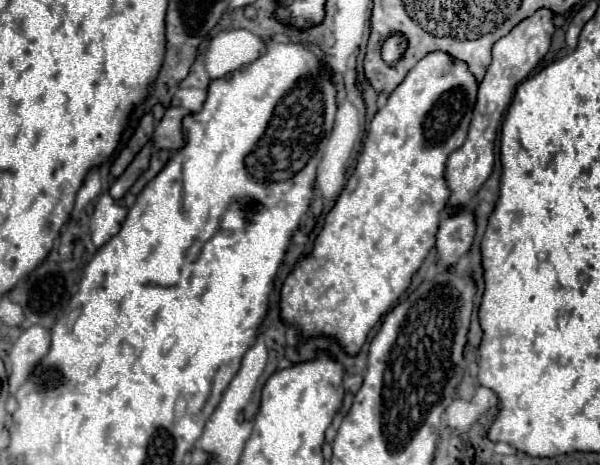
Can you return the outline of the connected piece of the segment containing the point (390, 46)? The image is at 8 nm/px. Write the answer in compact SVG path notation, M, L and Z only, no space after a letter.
M389 37L389 41L385 41L383 45L385 61L393 63L397 61L397 57L401 57L401 53L405 53L405 45L401 45L401 37Z

